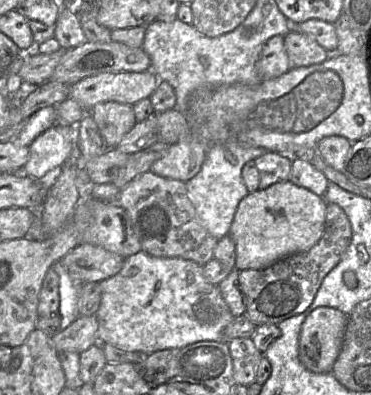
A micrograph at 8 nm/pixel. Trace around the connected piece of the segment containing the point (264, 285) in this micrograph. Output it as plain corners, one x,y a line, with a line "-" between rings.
328,203
325,229
320,240
309,250
295,253
264,269
239,271
239,289
246,307
245,315
255,325
278,324
304,312
313,302
325,276
340,262
352,239
352,228
344,210

